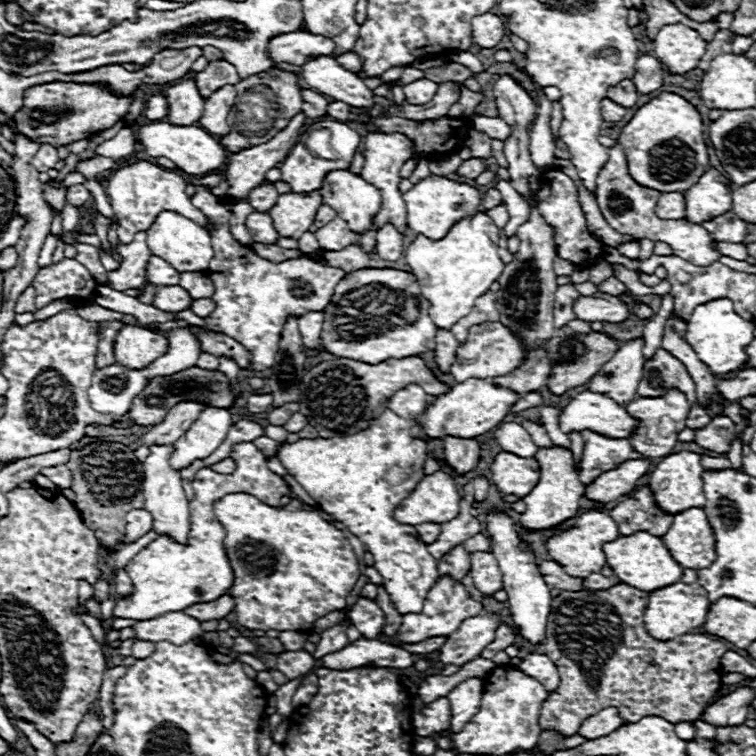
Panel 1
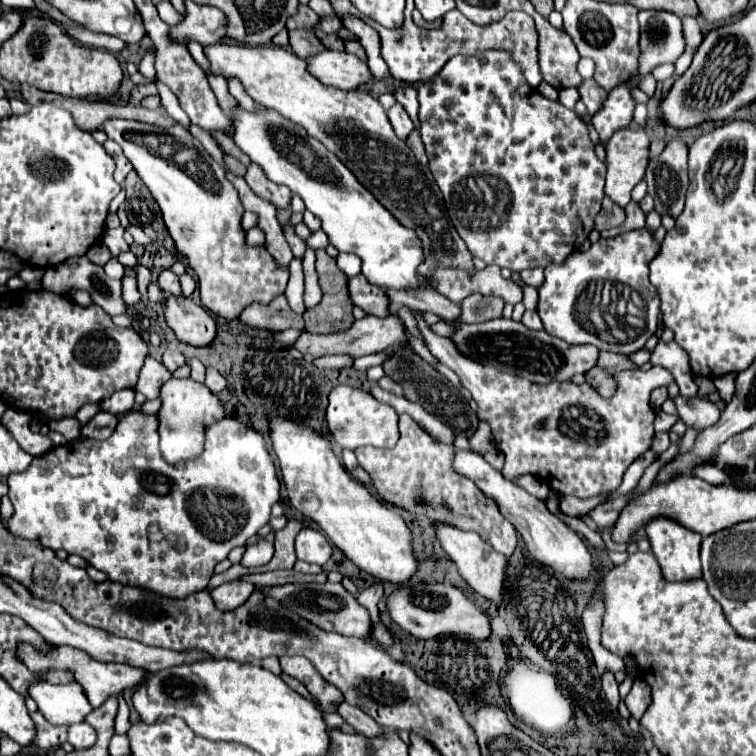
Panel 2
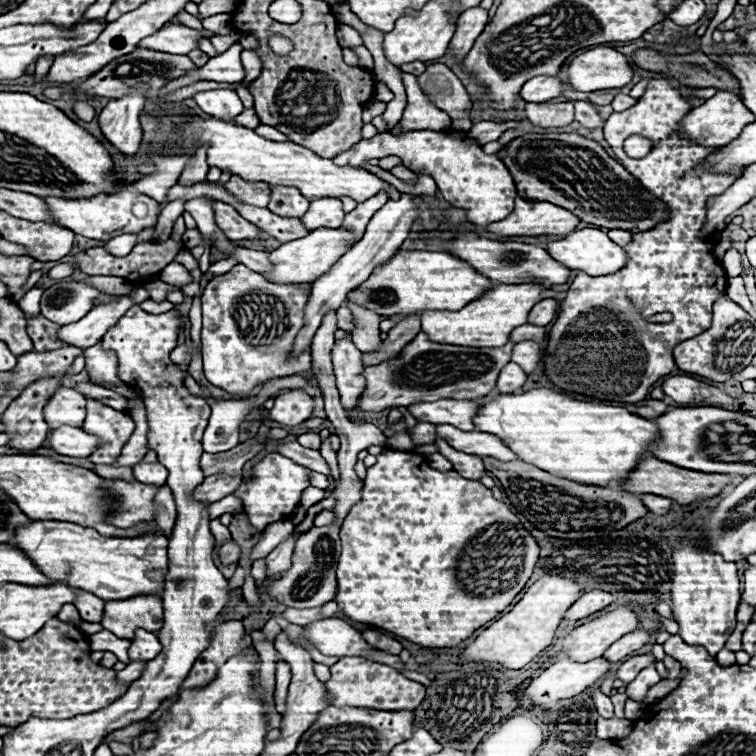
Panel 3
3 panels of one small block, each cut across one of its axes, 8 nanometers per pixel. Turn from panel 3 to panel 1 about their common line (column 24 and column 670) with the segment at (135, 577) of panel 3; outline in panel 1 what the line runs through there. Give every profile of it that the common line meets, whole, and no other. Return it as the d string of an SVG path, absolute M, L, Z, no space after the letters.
M690 508L674 516L662 542L670 546L670 554L682 562L682 568L708 568L716 560L714 532L702 508Z

